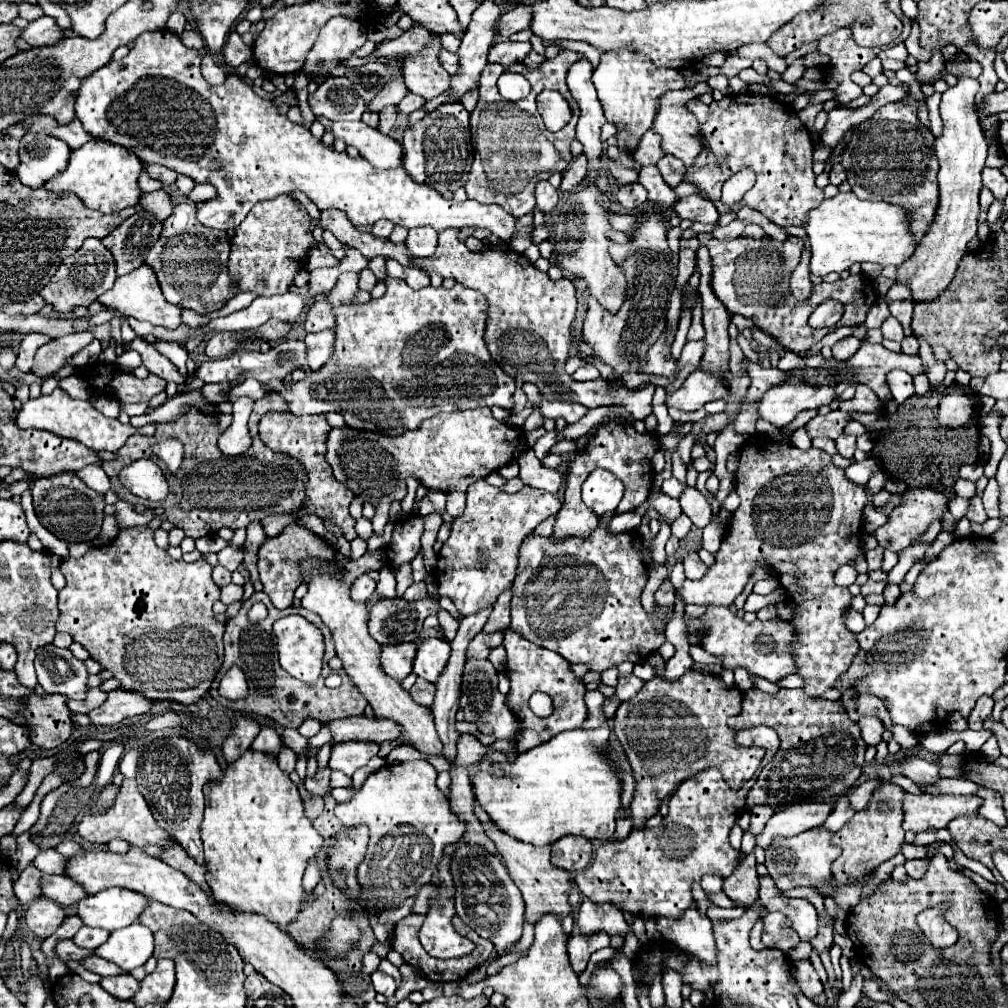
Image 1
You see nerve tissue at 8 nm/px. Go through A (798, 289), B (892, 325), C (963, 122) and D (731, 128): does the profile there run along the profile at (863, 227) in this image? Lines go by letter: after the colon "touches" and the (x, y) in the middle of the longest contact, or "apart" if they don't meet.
A: touches (809, 262)
B: apart
C: touches (909, 257)
D: touches (810, 210)

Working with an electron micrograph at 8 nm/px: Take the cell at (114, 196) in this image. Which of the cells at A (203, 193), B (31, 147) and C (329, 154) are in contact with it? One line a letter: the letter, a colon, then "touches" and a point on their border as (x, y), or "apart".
A: apart
B: touches (61, 171)
C: touches (124, 147)

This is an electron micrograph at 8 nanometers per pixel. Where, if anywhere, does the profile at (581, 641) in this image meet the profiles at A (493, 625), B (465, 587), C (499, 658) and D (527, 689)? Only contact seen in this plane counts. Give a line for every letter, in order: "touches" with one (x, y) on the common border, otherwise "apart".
A: touches (509, 613)
B: touches (518, 558)
C: apart
D: touches (540, 645)

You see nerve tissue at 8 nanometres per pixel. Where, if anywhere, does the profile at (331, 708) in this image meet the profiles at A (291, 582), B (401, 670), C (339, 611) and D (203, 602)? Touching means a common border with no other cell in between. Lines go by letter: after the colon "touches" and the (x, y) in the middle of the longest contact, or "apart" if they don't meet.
A: touches (272, 602)
B: apart
C: touches (325, 624)
D: touches (223, 644)

